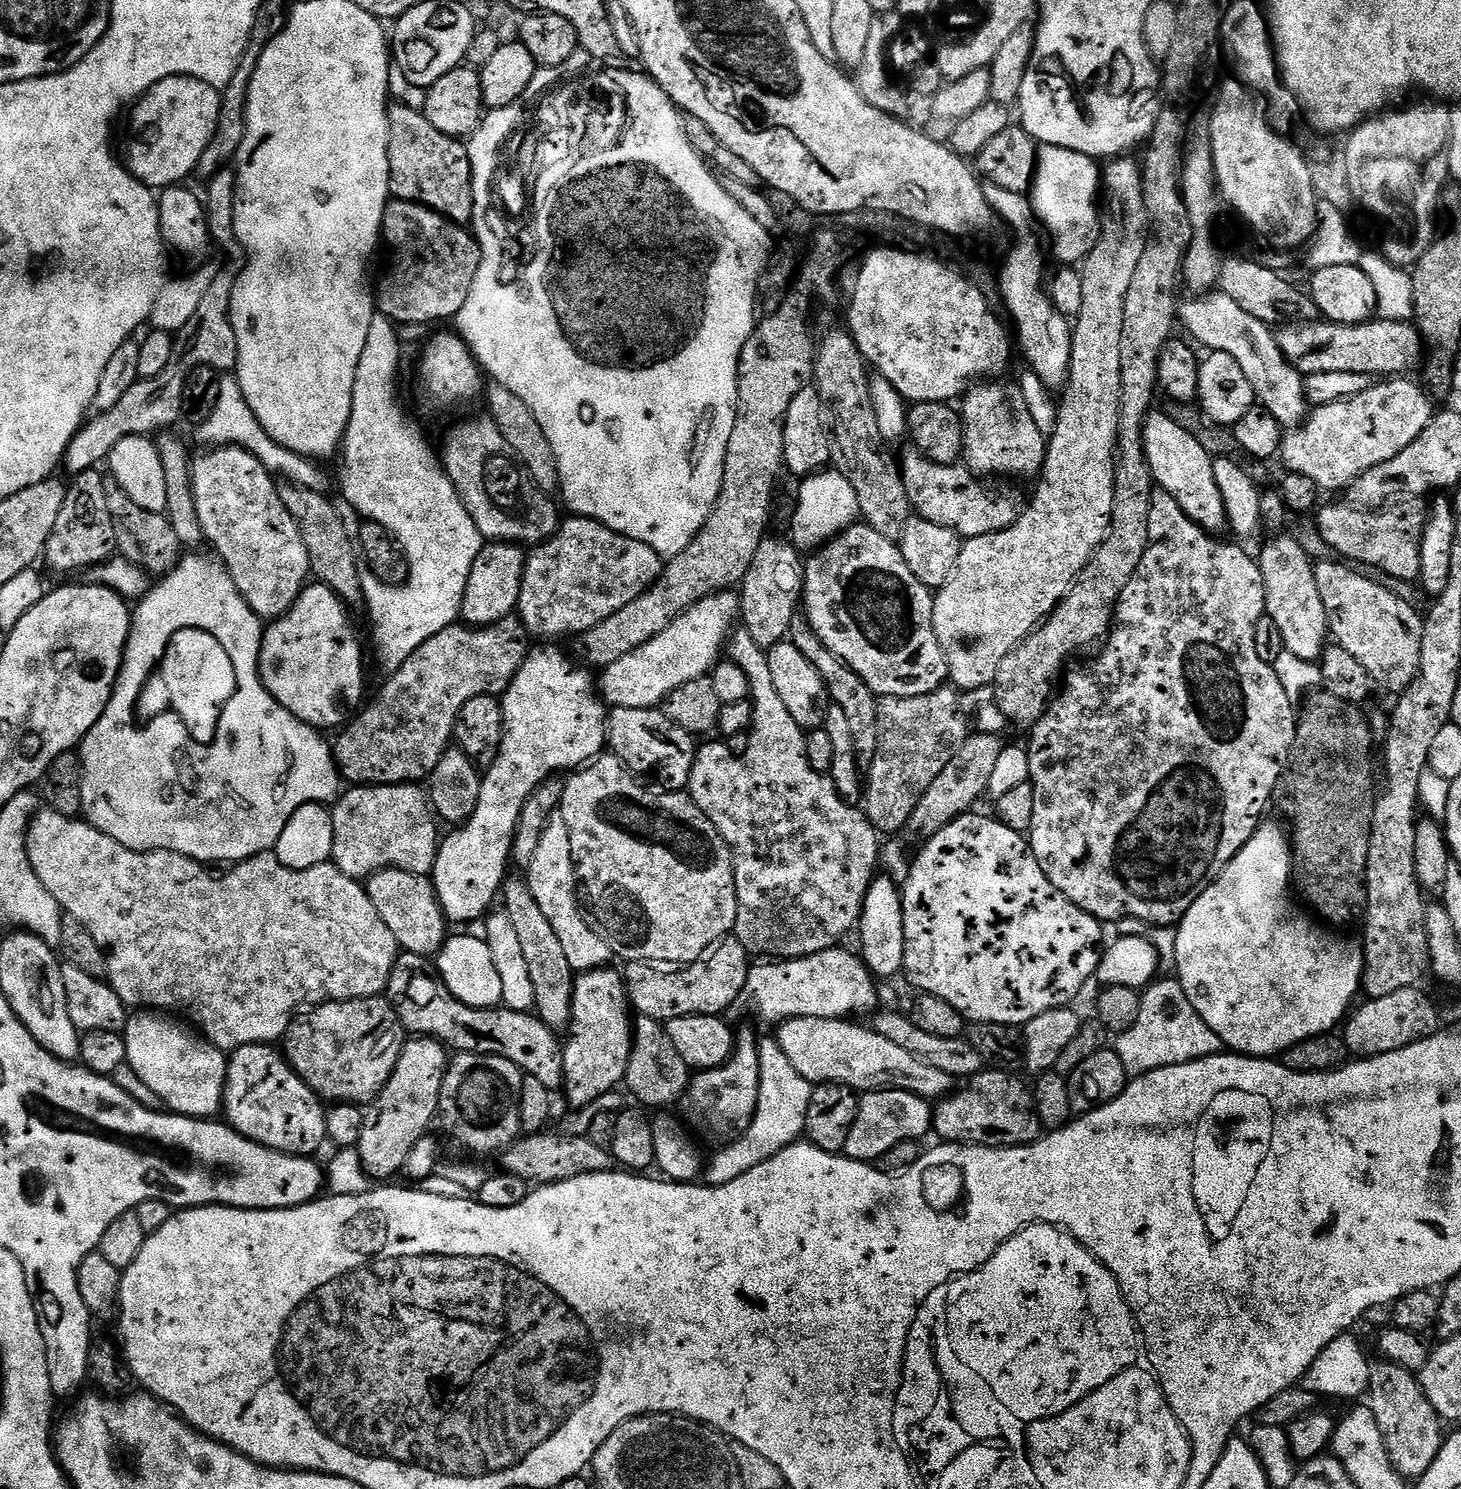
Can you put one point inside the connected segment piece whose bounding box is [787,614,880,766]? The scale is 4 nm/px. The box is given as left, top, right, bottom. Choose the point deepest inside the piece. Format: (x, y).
(848, 693)

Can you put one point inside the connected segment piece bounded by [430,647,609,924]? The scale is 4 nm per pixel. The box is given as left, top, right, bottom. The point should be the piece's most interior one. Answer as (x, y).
(554, 720)

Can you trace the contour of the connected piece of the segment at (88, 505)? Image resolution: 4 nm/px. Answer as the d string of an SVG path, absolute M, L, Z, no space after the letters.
M80 470L71 477L67 485L68 493L62 502L62 510L58 510L58 522L54 522L54 530L50 530L50 538L44 547L43 563L48 563L56 572L80 572L95 568L97 564L111 560L114 555L116 539L114 538L114 522L110 518L110 506L106 506L106 481L96 472Z

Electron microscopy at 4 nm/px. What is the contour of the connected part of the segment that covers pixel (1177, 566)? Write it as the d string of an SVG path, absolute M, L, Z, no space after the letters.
M1159 490L1153 491L1150 498L1148 545L1142 554L1142 562L1138 566L1138 570L1134 570L1130 582L1126 582L1126 590L1122 590L1122 594L1118 598L1114 623L1103 641L1102 647L1099 649L1099 651L1101 650L1100 657L1089 668L1069 667L1063 673L1062 685L1064 684L1064 689L1061 692L1059 689L1058 695L1051 701L1048 711L1042 714L1042 718L1037 724L1031 725L1029 731L1032 733L1028 736L1026 751L1028 753L1028 778L1034 790L1034 818L1030 818L1030 826L1026 833L1028 846L1031 848L1038 866L1042 866L1042 874L1046 874L1046 878L1050 878L1050 882L1054 887L1062 894L1066 894L1066 898L1070 898L1070 902L1074 902L1074 906L1086 910L1086 914L1090 914L1094 919L1101 922L1125 920L1129 916L1130 918L1138 918L1142 922L1153 926L1179 925L1180 919L1190 910L1190 906L1194 906L1194 902L1198 902L1198 898L1202 898L1202 894L1206 894L1206 890L1211 888L1212 883L1220 879L1220 875L1225 872L1226 866L1240 853L1242 846L1246 846L1246 842L1250 842L1250 838L1255 834L1257 828L1260 827L1265 819L1264 811L1267 810L1268 804L1270 808L1270 805L1273 803L1276 784L1280 781L1280 775L1284 773L1287 758L1291 754L1291 747L1294 746L1298 721L1297 709L1296 712L1292 709L1295 708L1294 701L1287 696L1286 691L1282 688L1282 683L1278 680L1278 674L1275 673L1273 665L1262 662L1255 650L1255 627L1258 624L1258 620L1266 614L1264 610L1266 590L1264 589L1262 570L1259 563L1253 557L1251 560L1238 545L1219 544L1216 540L1219 539L1215 535L1205 532L1203 528L1199 528L1185 514L1182 506L1178 506L1178 502L1174 502L1171 494Z

